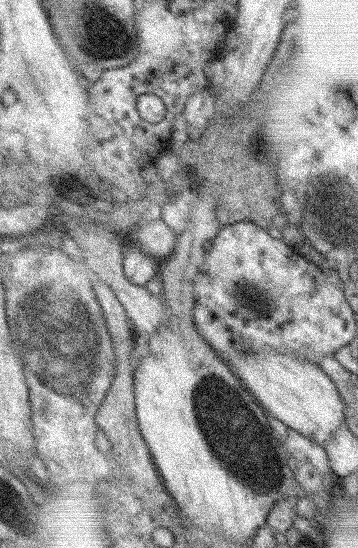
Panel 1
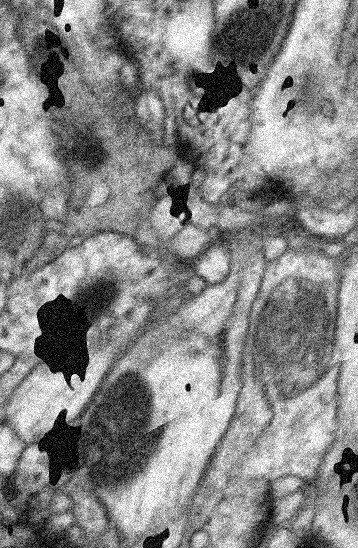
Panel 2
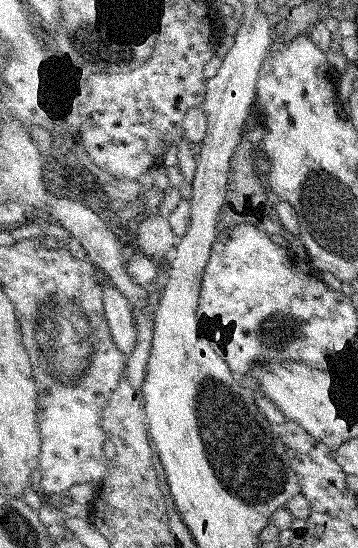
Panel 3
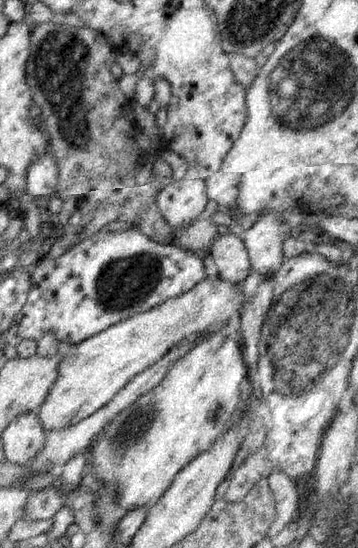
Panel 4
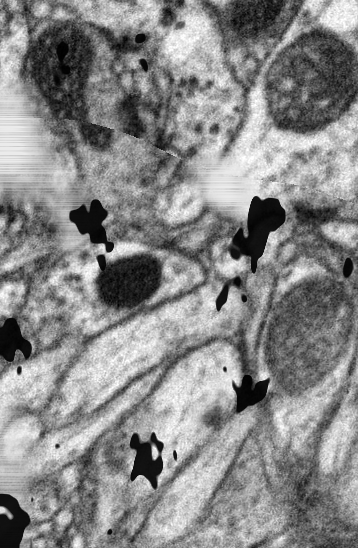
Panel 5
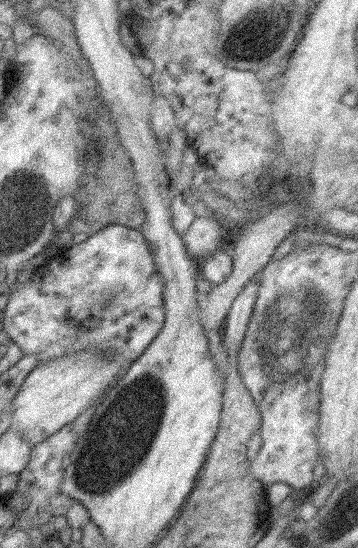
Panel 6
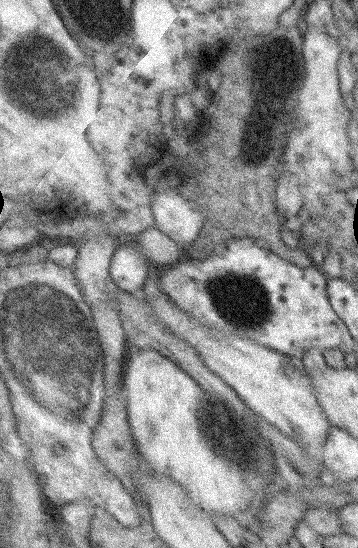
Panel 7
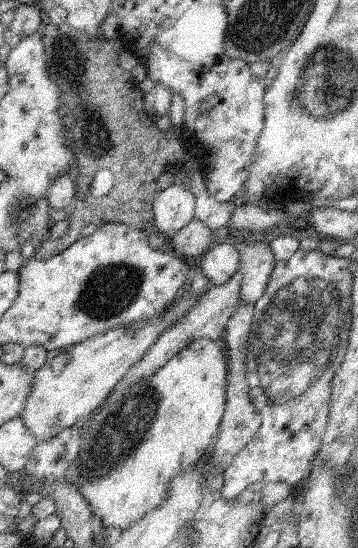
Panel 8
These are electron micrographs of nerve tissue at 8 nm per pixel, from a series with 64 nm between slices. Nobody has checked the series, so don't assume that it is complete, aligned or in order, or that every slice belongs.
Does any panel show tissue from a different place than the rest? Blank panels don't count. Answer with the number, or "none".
none

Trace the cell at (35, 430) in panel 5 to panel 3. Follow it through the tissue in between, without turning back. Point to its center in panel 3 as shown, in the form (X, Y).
(355, 457)

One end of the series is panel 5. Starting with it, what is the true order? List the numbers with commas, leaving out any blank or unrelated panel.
5, 4, 7, 8, 2, 1, 6, 3

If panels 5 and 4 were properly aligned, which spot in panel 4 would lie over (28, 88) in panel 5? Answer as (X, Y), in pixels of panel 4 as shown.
(28, 91)

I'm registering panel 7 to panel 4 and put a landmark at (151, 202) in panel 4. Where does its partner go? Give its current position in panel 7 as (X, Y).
(213, 218)

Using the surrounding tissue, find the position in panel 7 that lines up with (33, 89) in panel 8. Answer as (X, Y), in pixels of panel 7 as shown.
(312, 92)

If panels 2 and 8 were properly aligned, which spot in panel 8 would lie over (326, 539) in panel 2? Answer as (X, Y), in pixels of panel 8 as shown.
(312, 546)

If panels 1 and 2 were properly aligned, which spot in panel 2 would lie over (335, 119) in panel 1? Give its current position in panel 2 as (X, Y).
(5, 122)

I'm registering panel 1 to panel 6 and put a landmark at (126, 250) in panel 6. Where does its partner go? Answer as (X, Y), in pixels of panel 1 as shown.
(234, 248)

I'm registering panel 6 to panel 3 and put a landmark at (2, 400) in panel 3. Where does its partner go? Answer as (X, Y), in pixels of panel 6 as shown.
(352, 389)

